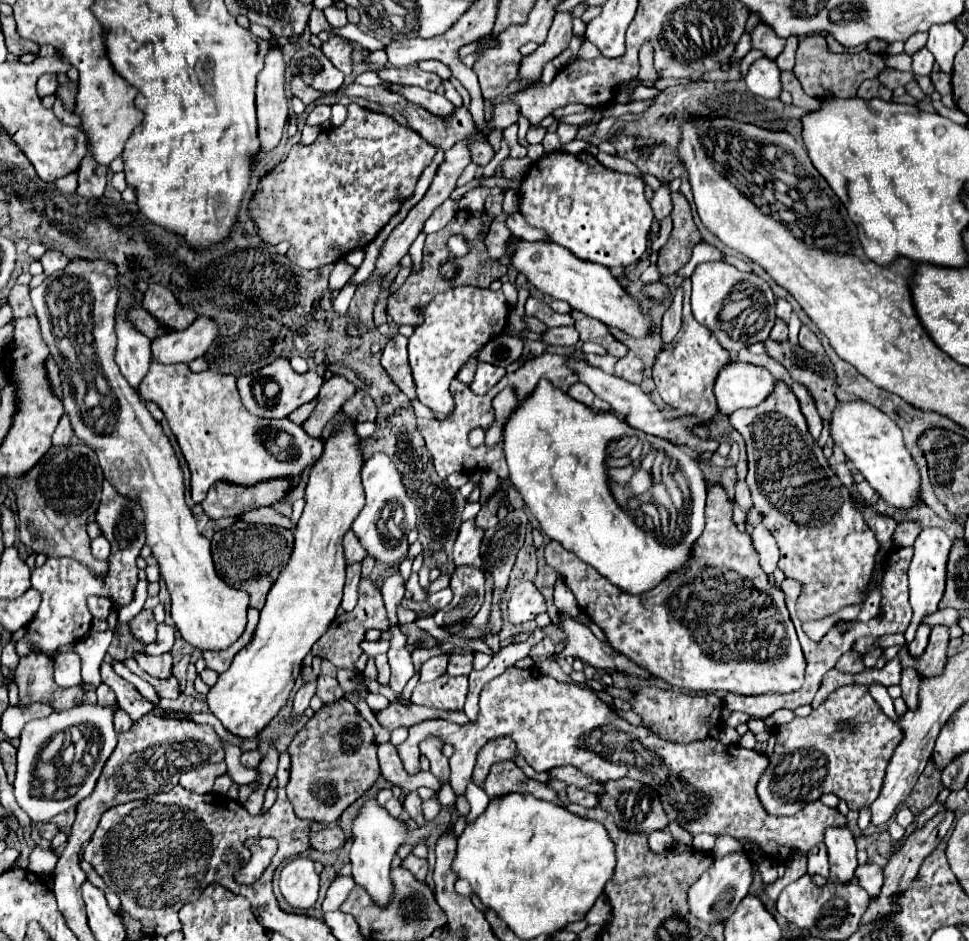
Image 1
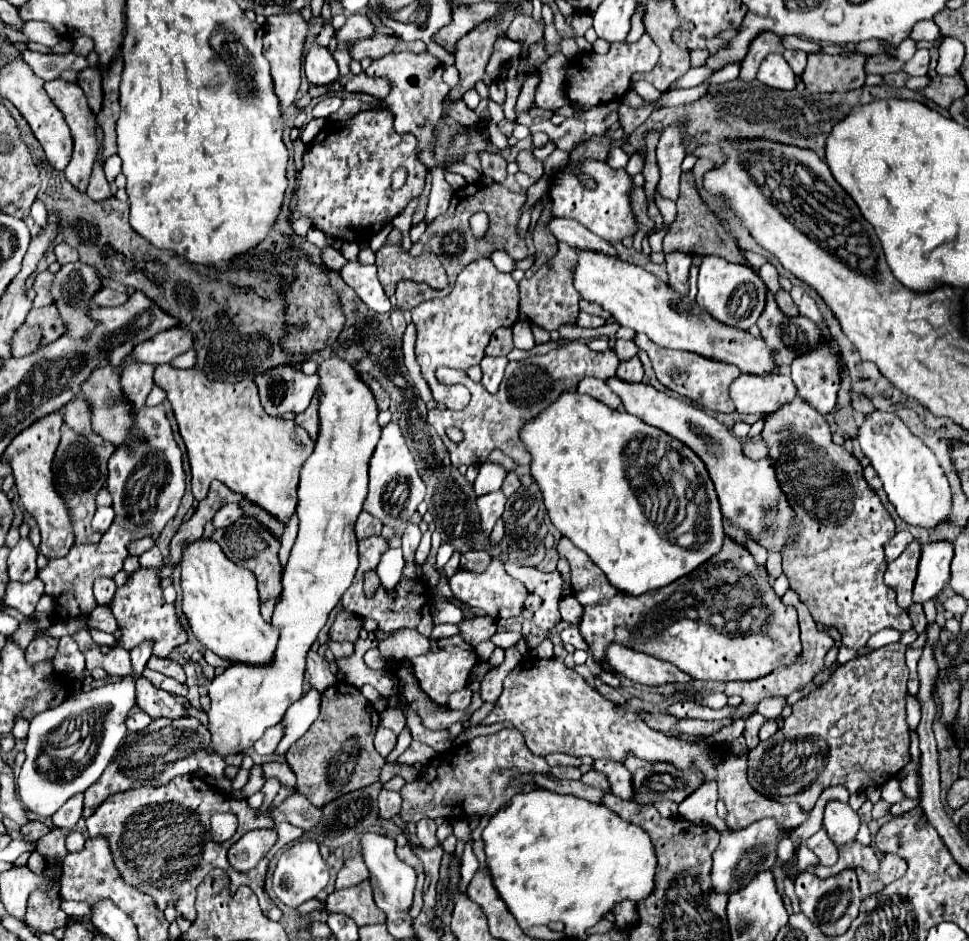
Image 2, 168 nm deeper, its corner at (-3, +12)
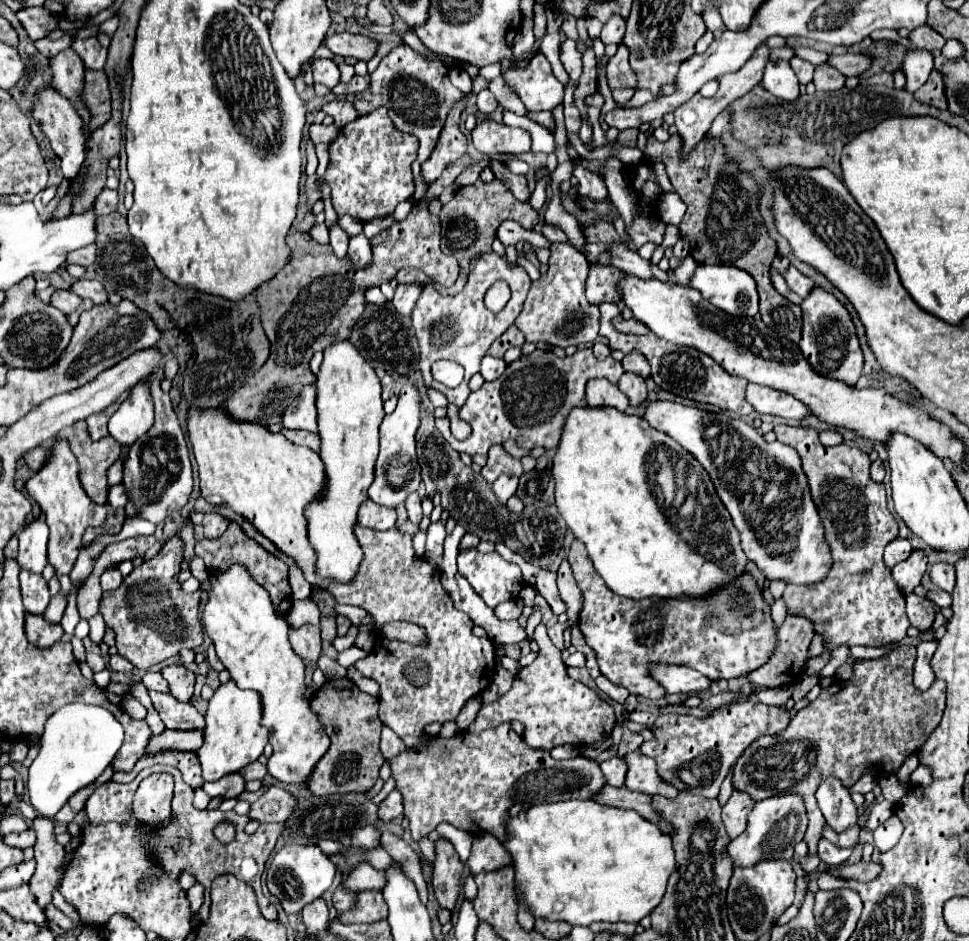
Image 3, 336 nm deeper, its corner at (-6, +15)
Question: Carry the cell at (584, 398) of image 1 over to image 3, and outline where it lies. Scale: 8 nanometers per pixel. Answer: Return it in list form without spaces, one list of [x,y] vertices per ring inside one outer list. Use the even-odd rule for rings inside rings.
[[[591,379],[587,385],[587,403],[589,407],[615,407],[625,411],[629,407],[629,399],[619,391],[617,385],[601,379]]]

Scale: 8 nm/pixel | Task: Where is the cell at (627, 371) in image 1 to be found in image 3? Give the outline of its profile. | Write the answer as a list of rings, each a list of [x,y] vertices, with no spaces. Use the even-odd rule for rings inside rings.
[[[623,373],[623,377],[619,379],[619,385],[617,387],[629,397],[631,407],[639,407],[647,399],[645,379],[639,377],[639,375],[635,375],[635,373]]]

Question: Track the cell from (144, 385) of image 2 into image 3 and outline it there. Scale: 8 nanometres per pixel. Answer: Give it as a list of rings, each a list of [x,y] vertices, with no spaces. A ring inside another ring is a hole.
[[[137,383],[129,399],[109,419],[109,433],[119,445],[131,449],[131,445],[145,435],[153,425],[153,399],[149,395],[147,383]]]

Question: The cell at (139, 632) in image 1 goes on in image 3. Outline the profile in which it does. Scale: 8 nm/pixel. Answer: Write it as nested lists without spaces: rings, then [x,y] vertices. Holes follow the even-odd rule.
[[[171,537],[161,551],[135,567],[115,591],[105,591],[101,599],[101,615],[105,625],[115,631],[115,645],[119,655],[129,659],[137,669],[149,667],[177,655],[183,647],[203,645],[203,627],[199,621],[201,593],[183,593],[177,581],[179,565],[183,561],[183,541]]]

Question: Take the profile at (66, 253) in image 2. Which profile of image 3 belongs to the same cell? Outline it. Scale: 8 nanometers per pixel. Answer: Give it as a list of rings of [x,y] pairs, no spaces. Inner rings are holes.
[[[87,245],[87,247],[71,251],[67,255],[67,263],[75,263],[75,265],[83,265],[83,267],[89,267],[93,261],[95,261],[95,245]]]

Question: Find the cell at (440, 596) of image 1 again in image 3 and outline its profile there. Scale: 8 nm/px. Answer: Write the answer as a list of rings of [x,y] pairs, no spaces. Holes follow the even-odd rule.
[[[475,547],[465,549],[457,557],[459,573],[473,585],[489,607],[507,599],[517,599],[523,577],[521,569],[505,561],[497,551],[479,553]]]

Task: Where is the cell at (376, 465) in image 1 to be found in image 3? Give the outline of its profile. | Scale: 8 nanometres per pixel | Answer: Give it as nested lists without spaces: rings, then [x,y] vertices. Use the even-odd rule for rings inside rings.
[[[407,381],[399,391],[399,403],[397,409],[391,415],[385,415],[381,421],[381,451],[375,465],[375,481],[369,487],[369,499],[373,499],[379,505],[385,507],[397,507],[407,499],[411,491],[419,489],[421,475],[419,475],[419,463],[415,453],[415,433],[419,429],[421,417],[419,417],[419,403],[421,395],[413,381]]]

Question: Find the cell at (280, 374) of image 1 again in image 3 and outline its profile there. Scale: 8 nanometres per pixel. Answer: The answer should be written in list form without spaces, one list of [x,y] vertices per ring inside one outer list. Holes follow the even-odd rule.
[[[307,385],[293,407],[283,415],[283,427],[287,429],[305,429],[319,433],[317,429],[317,411],[315,411],[315,385]]]

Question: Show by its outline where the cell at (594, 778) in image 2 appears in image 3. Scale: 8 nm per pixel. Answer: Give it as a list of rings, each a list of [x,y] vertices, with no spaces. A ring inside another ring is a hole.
[[[613,755],[601,763],[601,769],[605,773],[607,785],[613,785],[613,787],[625,785],[625,757]]]

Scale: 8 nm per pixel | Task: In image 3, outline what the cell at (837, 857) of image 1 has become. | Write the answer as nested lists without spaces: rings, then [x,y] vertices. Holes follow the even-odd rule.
[[[827,777],[821,781],[815,795],[825,821],[835,831],[845,831],[857,823],[857,807],[851,799],[851,793],[837,777]]]

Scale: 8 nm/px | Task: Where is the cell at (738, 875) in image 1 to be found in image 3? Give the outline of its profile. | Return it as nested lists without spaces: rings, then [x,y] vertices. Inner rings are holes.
[[[787,793],[785,797],[771,797],[755,803],[753,811],[749,813],[747,829],[731,839],[727,853],[731,855],[733,863],[739,867],[753,867],[761,859],[793,859],[795,845],[803,839],[805,829],[807,829],[807,813],[805,813],[805,801],[797,797],[797,793]]]

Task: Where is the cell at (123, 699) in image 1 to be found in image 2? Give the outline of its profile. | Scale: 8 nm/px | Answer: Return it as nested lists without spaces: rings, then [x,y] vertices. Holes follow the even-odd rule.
[[[144,676],[134,680],[136,684],[136,706],[140,706],[150,718],[160,718],[160,716],[168,716],[168,718],[180,718],[186,716],[186,708],[176,702],[168,692],[162,692],[160,688],[154,688]]]

